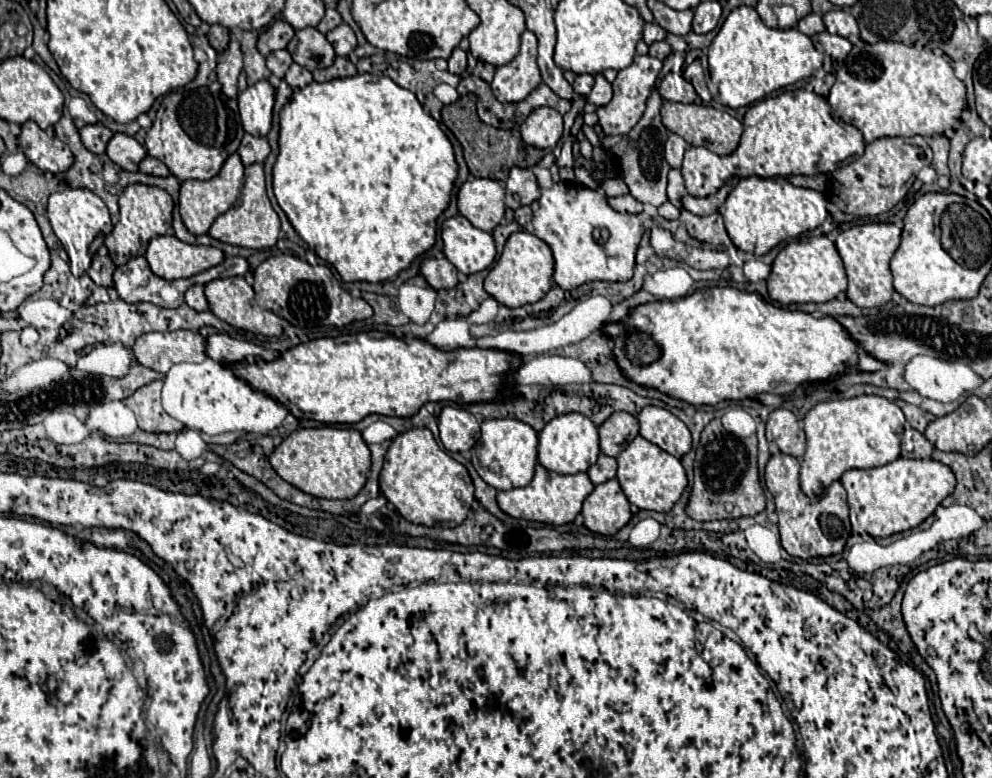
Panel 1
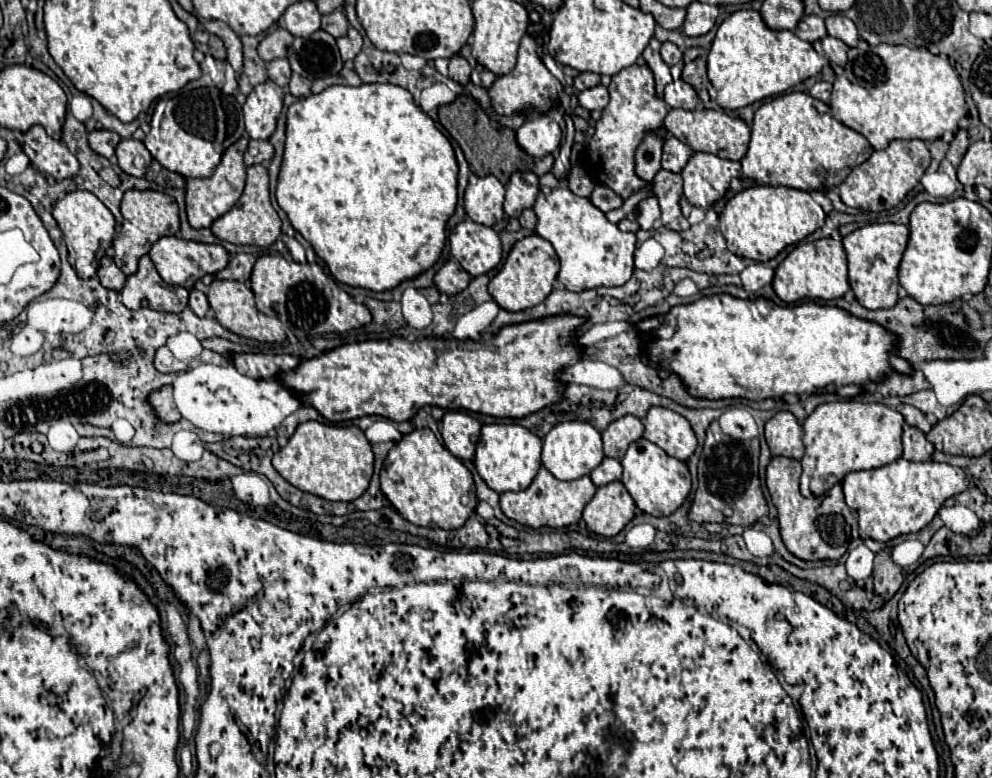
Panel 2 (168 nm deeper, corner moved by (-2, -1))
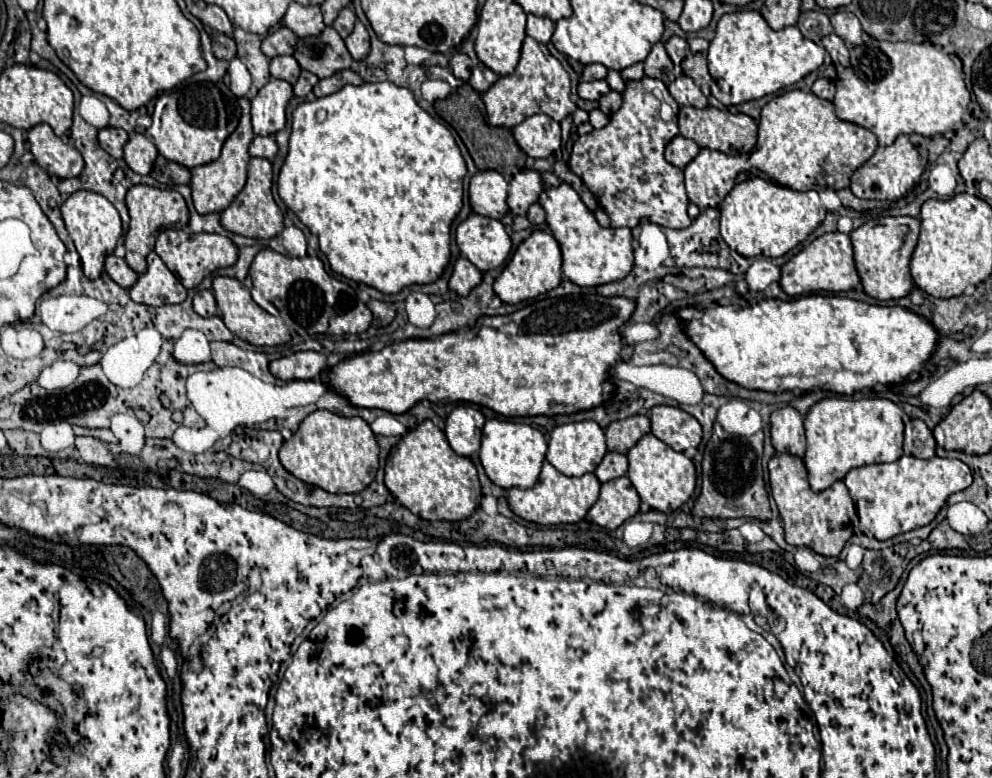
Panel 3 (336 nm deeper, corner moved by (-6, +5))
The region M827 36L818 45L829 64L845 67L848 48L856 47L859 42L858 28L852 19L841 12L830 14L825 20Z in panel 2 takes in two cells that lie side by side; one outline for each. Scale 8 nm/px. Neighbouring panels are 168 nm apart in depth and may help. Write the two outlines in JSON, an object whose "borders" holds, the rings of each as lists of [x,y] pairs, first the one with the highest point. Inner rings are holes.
{"borders":[[[[841,12],[830,14],[825,20],[827,36],[835,37],[844,41],[848,48],[856,47],[859,42],[858,28],[852,19],[846,17]]],[[[826,36],[822,40],[819,40],[818,45],[822,54],[825,55],[829,64],[837,65],[840,67],[845,67],[847,62],[847,51],[848,45],[840,39],[835,39],[835,37]]]]}

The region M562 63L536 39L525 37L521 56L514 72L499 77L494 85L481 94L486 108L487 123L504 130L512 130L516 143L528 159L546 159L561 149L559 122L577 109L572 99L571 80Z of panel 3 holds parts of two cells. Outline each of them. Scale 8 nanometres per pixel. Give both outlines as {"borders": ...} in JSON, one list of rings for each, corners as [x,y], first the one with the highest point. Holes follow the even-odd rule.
{"borders":[[[[525,37],[521,49],[521,56],[514,72],[499,77],[494,85],[481,94],[482,102],[486,108],[487,123],[504,130],[511,130],[522,123],[530,115],[543,114],[560,122],[577,109],[572,99],[571,80],[562,63],[548,52],[545,46],[536,39]]],[[[530,115],[511,130],[530,160],[546,159],[556,155],[554,151],[562,151],[560,124],[548,115]]]]}

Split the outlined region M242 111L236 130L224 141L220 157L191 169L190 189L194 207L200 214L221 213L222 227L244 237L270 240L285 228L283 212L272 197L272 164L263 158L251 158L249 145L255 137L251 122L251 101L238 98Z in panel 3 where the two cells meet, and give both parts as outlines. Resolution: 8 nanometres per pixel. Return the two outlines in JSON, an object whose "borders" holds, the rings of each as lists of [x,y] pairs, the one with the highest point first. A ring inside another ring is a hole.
{"borders":[[[[245,97],[238,98],[238,105],[242,111],[240,122],[236,130],[224,141],[220,157],[210,161],[205,165],[198,165],[191,169],[190,189],[194,207],[200,214],[219,213],[227,209],[232,200],[242,191],[247,181],[247,168],[251,155],[249,154],[249,145],[255,137],[253,125],[251,122],[251,101]]],[[[250,158],[247,168],[247,181],[232,200],[227,209],[221,213],[220,223],[222,227],[231,233],[244,237],[270,240],[282,234],[285,228],[283,212],[272,197],[272,164],[263,158]]]]}

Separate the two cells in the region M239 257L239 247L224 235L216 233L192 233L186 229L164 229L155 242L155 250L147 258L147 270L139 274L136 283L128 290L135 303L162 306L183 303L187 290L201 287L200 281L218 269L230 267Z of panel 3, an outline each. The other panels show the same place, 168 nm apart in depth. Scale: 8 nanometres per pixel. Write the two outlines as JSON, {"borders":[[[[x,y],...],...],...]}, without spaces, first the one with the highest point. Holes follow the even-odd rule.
{"borders":[[[[164,229],[159,233],[155,242],[155,253],[164,261],[168,269],[177,276],[189,290],[201,287],[200,281],[209,275],[212,277],[213,272],[218,269],[230,267],[236,263],[239,257],[239,247],[234,245],[232,240],[224,235],[216,233],[192,233],[186,229]]],[[[155,250],[148,255],[147,270],[139,274],[136,283],[127,290],[132,301],[147,306],[183,303],[187,297],[187,289]]]]}

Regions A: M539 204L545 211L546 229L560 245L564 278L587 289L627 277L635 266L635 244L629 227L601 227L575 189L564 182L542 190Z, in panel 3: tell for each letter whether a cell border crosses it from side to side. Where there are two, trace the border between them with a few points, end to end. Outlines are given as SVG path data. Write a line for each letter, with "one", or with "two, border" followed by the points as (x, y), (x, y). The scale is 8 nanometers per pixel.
A: one

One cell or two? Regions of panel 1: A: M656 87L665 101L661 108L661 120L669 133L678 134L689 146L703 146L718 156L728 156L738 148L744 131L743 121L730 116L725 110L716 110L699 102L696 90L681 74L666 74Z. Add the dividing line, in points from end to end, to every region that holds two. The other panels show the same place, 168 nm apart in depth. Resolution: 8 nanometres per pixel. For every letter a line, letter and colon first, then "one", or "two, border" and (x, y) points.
A: two, border (665, 101), (670, 100), (684, 103), (698, 101)

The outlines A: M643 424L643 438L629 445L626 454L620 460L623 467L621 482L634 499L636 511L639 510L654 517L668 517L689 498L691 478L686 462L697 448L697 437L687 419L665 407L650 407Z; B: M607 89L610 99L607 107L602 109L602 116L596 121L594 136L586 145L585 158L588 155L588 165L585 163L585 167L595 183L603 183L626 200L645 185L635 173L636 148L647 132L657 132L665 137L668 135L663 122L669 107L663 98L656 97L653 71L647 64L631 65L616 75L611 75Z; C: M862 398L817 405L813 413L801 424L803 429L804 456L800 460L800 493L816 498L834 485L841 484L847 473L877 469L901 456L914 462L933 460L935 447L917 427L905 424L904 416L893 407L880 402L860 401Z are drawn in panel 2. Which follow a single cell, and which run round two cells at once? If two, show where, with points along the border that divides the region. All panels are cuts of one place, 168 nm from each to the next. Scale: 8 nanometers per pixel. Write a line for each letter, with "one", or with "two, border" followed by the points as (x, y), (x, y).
A: two, border (642, 438), (657, 444), (671, 456), (685, 462)
B: one
C: two, border (905, 424), (902, 427), (901, 434), (901, 455)

